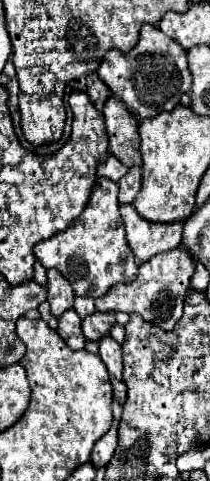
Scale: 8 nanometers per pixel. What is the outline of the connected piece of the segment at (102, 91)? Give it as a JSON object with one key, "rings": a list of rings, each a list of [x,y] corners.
{"rings":[[[94,73],[94,75],[88,75],[88,79],[86,79],[86,85],[88,85],[88,97],[96,103],[96,101],[106,101],[112,93],[108,91],[108,87],[106,87],[106,83],[102,83],[100,81],[100,77]]]}

